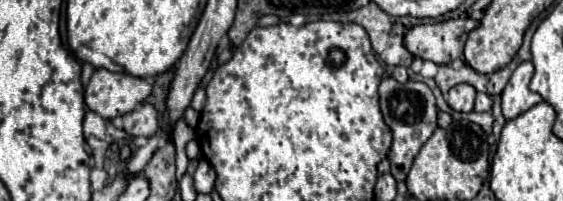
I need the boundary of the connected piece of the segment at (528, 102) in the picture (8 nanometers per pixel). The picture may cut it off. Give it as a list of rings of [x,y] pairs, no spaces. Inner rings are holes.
[[[522,62],[510,76],[504,92],[502,92],[502,114],[506,120],[516,118],[518,114],[526,112],[534,104],[542,102],[542,96],[528,88],[530,78],[534,74],[532,62]]]

